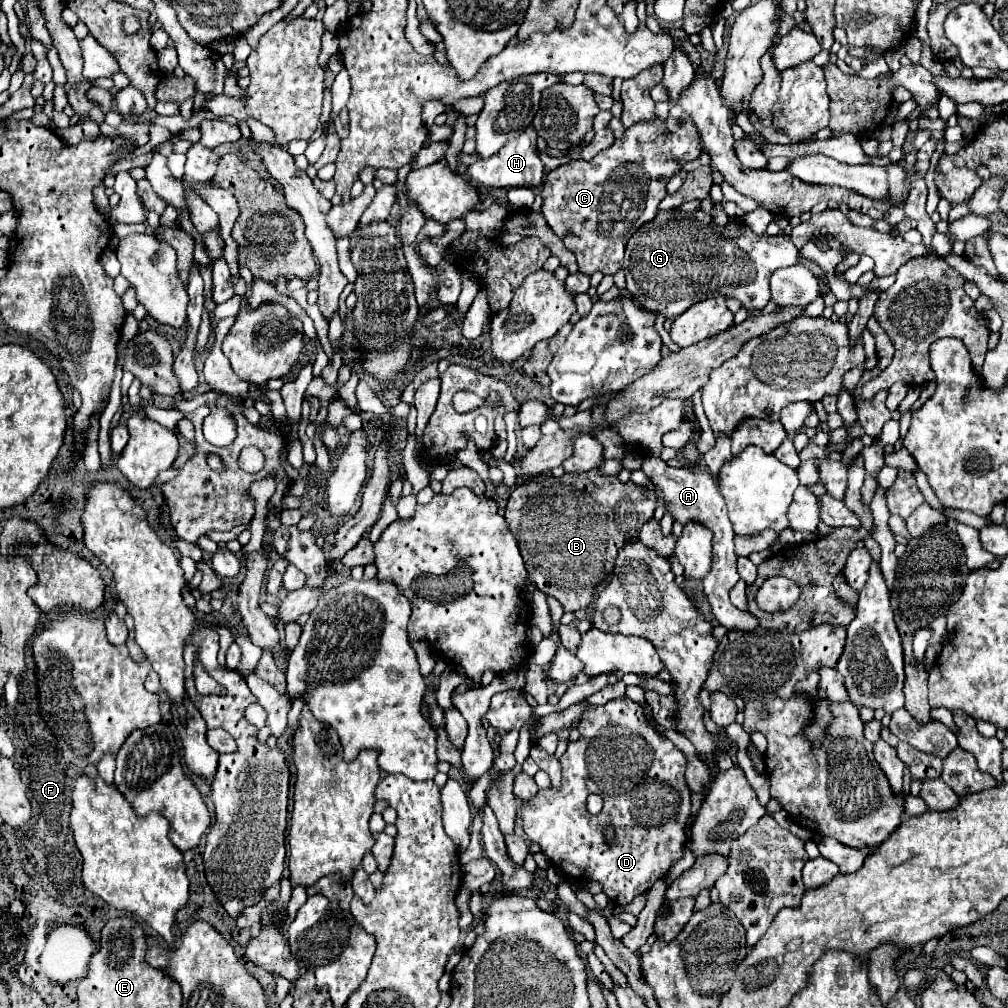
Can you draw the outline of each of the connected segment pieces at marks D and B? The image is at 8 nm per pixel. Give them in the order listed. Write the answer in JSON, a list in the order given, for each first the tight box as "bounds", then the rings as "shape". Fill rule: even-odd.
[{"bounds":[522,698,690,904],"shape":[[[616,698],[604,706],[588,706],[582,712],[580,738],[568,744],[568,750],[560,758],[562,764],[562,786],[560,790],[538,790],[532,802],[522,806],[524,832],[532,842],[542,846],[548,860],[562,870],[568,880],[586,882],[598,880],[604,886],[604,894],[620,904],[632,902],[634,896],[644,894],[652,884],[682,858],[686,844],[684,826],[690,816],[690,790],[684,780],[686,758],[684,754],[664,736],[660,736],[644,718],[642,708],[630,698]],[[588,794],[600,794],[604,808],[598,816],[586,810]],[[612,824],[616,828],[616,840],[606,844],[602,838],[602,828]]]},{"bounds":[504,470,658,612],"shape":[[[598,470],[564,474],[560,478],[536,476],[510,492],[504,518],[520,544],[530,582],[534,582],[544,594],[554,596],[564,606],[564,612],[576,612],[592,602],[594,586],[602,588],[610,578],[620,546],[638,538],[640,526],[654,516],[656,500],[658,496],[654,492],[640,488],[634,482],[624,484],[618,476],[602,476]]]}]

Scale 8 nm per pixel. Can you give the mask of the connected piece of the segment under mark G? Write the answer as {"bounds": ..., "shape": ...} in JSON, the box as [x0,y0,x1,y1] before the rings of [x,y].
{"bounds":[624,210,798,318],"shape":[[[668,210],[658,212],[654,220],[644,224],[626,244],[624,272],[626,272],[626,290],[648,310],[662,314],[664,318],[676,318],[680,312],[690,308],[696,302],[706,298],[730,296],[740,300],[746,310],[762,310],[770,300],[770,276],[778,268],[788,268],[798,262],[798,248],[792,244],[790,236],[780,232],[776,236],[758,236],[744,222],[730,220],[726,228],[718,226],[708,214],[700,214],[700,220],[694,220],[692,212]]]}

